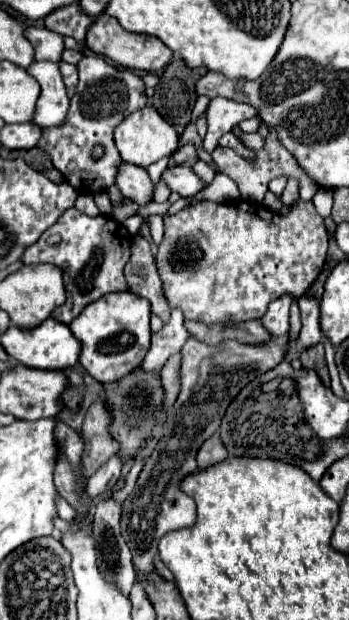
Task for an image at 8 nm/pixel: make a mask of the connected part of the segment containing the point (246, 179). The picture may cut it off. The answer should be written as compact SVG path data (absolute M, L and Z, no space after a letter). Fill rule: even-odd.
M269 129L269 131L270 134L266 137L266 147L264 147L264 151L258 153L256 161L250 163L250 161L242 159L238 153L234 153L232 149L228 149L228 147L216 147L216 149L212 151L214 163L218 165L218 169L220 169L224 175L228 175L228 177L238 185L240 195L242 195L244 201L262 203L262 199L264 199L264 195L266 195L266 191L268 191L268 183L270 183L270 179L274 179L274 177L288 177L288 179L294 177L294 179L298 179L298 183L300 183L300 199L302 199L302 201L310 201L310 199L316 195L318 185L314 185L314 181L310 181L310 177L306 175L306 171L296 163L294 155L278 141L276 133L272 133L273 129Z

